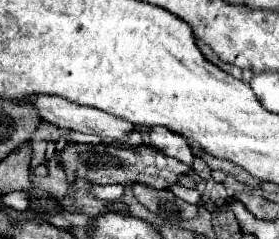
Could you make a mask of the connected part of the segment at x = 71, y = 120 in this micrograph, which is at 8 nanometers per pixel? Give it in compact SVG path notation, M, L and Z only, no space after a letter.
M59 95L31 97L31 103L39 109L43 121L53 123L61 129L73 129L73 131L99 135L107 139L119 139L119 141L133 131L133 123L129 121L111 117L95 107L71 103Z

